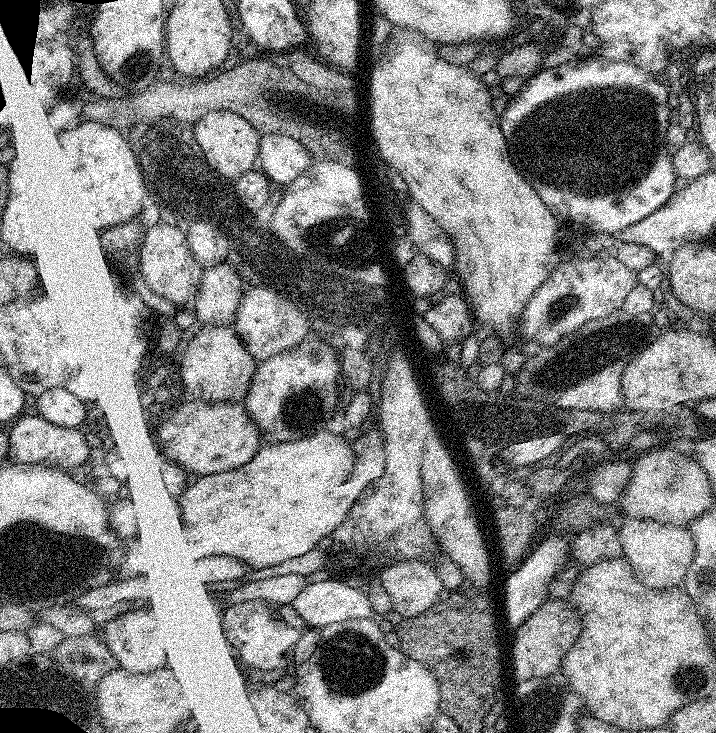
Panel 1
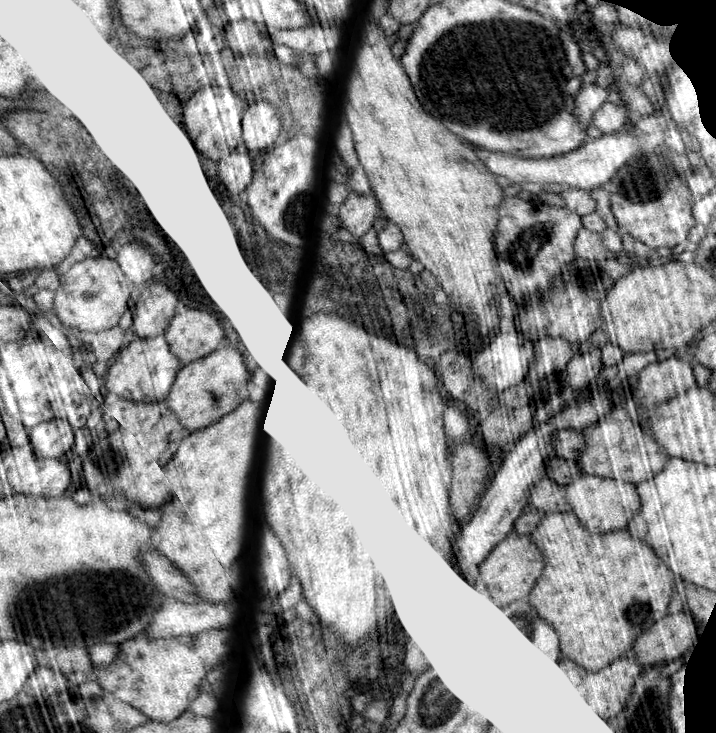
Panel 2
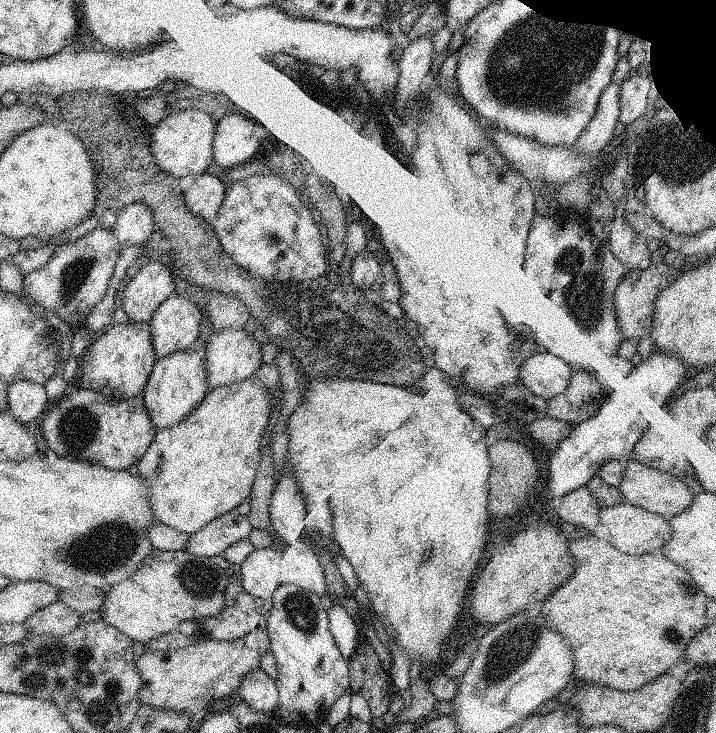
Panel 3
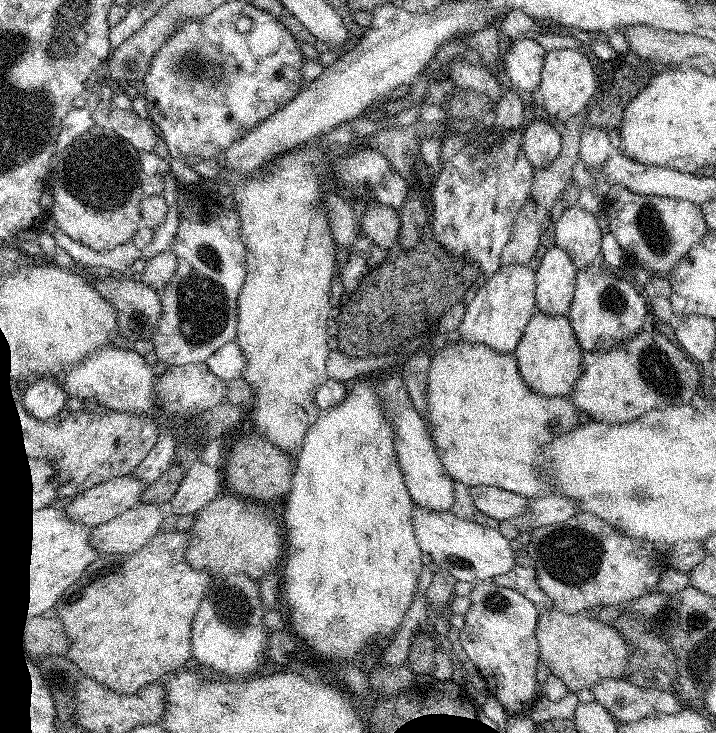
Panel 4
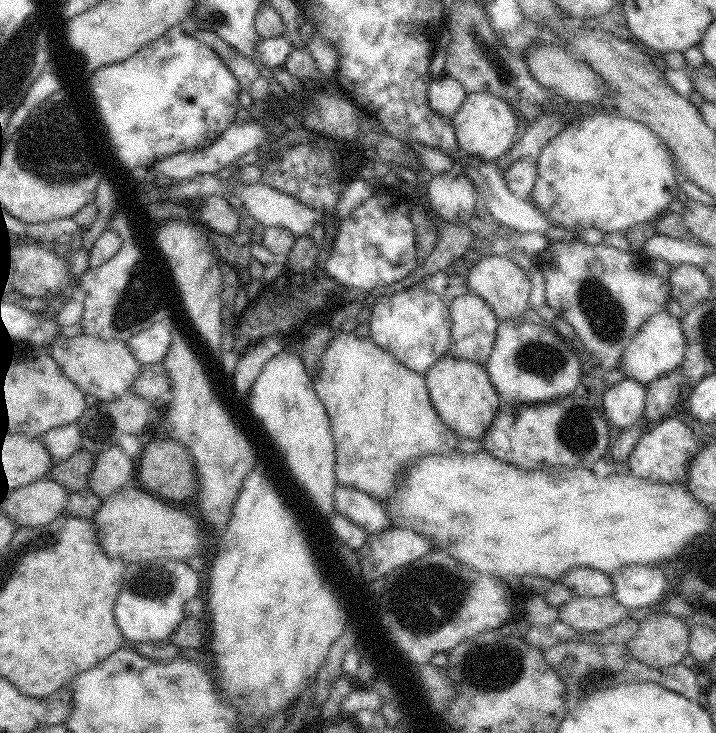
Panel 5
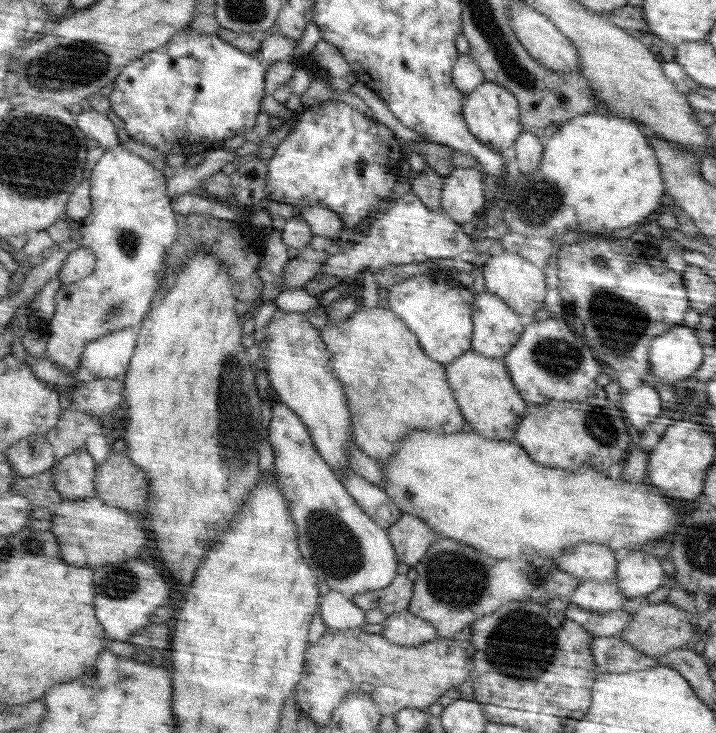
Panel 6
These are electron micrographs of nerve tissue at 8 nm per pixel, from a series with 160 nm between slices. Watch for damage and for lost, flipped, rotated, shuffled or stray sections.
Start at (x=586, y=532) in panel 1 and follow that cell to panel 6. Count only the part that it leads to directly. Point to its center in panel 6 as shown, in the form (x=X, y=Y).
(x=73, y=475)

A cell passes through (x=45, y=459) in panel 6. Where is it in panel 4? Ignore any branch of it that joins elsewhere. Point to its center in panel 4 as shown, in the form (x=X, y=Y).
(x=157, y=463)

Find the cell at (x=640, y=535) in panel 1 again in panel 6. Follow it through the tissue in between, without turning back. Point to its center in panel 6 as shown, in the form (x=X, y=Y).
(x=7, y=515)

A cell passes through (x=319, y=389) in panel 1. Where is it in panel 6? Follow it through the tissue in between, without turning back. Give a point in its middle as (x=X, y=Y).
(x=487, y=403)

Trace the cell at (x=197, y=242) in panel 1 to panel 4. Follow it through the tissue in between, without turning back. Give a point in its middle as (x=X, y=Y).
(x=594, y=146)

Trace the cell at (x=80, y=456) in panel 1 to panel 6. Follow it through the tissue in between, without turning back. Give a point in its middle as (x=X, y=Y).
(x=677, y=462)

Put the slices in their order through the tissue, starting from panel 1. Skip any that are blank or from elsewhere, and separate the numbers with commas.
1, 2, 3, 4, 5, 6

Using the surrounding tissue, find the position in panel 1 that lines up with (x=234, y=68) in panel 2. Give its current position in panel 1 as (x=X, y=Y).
(x=250, y=90)

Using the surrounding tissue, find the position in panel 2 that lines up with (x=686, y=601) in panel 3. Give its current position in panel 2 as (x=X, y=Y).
(x=657, y=583)

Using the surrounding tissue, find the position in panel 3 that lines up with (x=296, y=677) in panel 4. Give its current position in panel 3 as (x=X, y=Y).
(x=451, y=711)

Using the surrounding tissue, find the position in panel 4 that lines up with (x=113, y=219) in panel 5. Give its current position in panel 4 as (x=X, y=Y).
(x=160, y=245)

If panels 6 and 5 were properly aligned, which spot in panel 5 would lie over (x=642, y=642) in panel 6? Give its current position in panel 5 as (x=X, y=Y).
(x=628, y=649)

